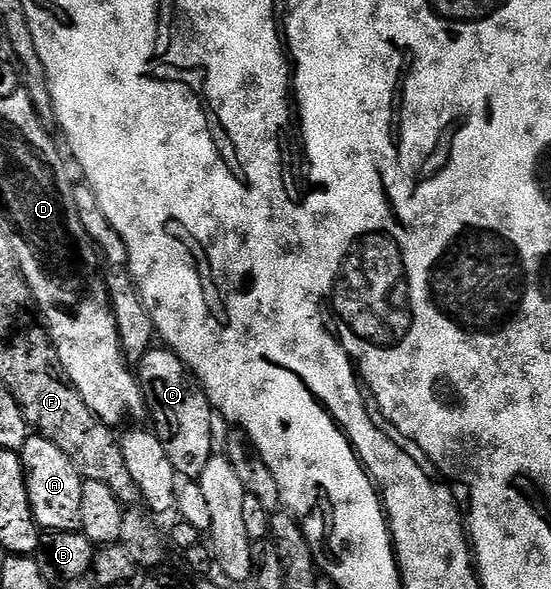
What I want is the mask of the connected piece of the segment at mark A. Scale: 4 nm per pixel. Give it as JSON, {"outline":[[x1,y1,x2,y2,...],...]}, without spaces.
{"outline":[[34,433,21,451,22,464,28,485,28,501,32,505,32,517,43,532,76,531,82,526,80,521,80,497,82,496,82,475,78,465,60,449,52,445,44,436]]}

